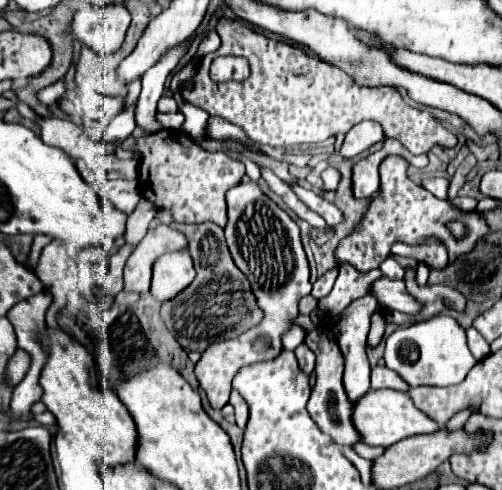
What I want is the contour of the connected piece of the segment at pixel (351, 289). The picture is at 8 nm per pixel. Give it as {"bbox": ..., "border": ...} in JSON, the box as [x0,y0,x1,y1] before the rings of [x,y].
{"bbox":[318,265,382,315],"border":[[[342,265],[338,269],[338,279],[332,291],[318,301],[318,309],[330,315],[340,315],[354,299],[372,295],[372,285],[380,277],[382,277],[380,269],[374,269],[372,273],[364,273],[364,277],[360,277],[360,273],[352,269],[352,265]]]}

